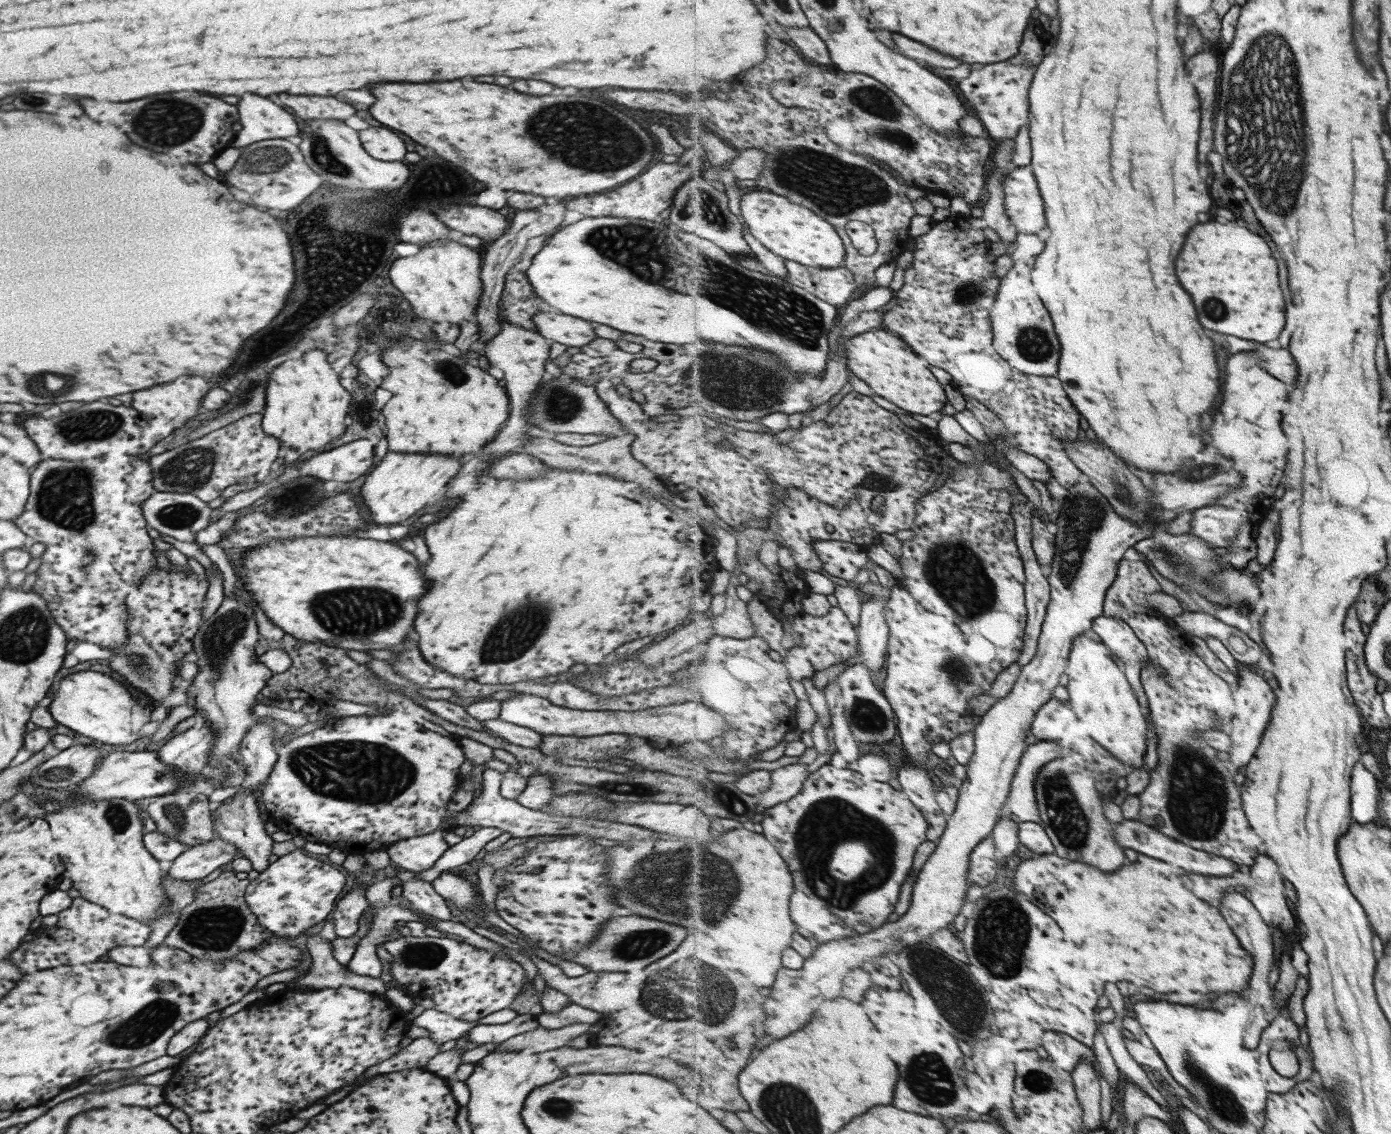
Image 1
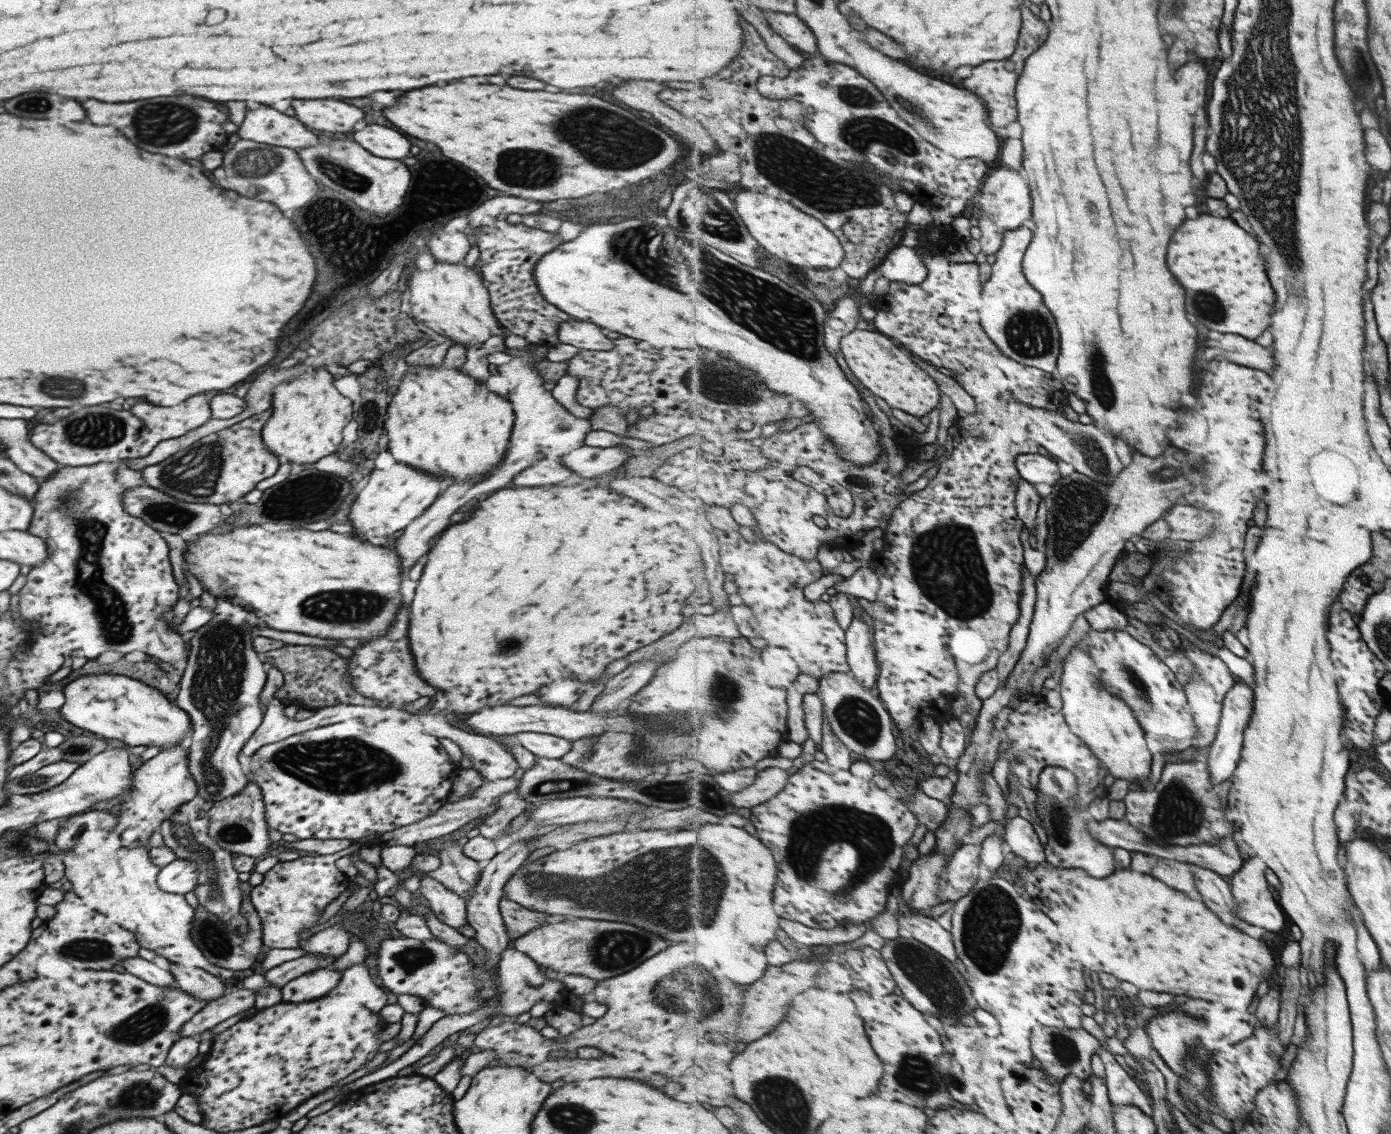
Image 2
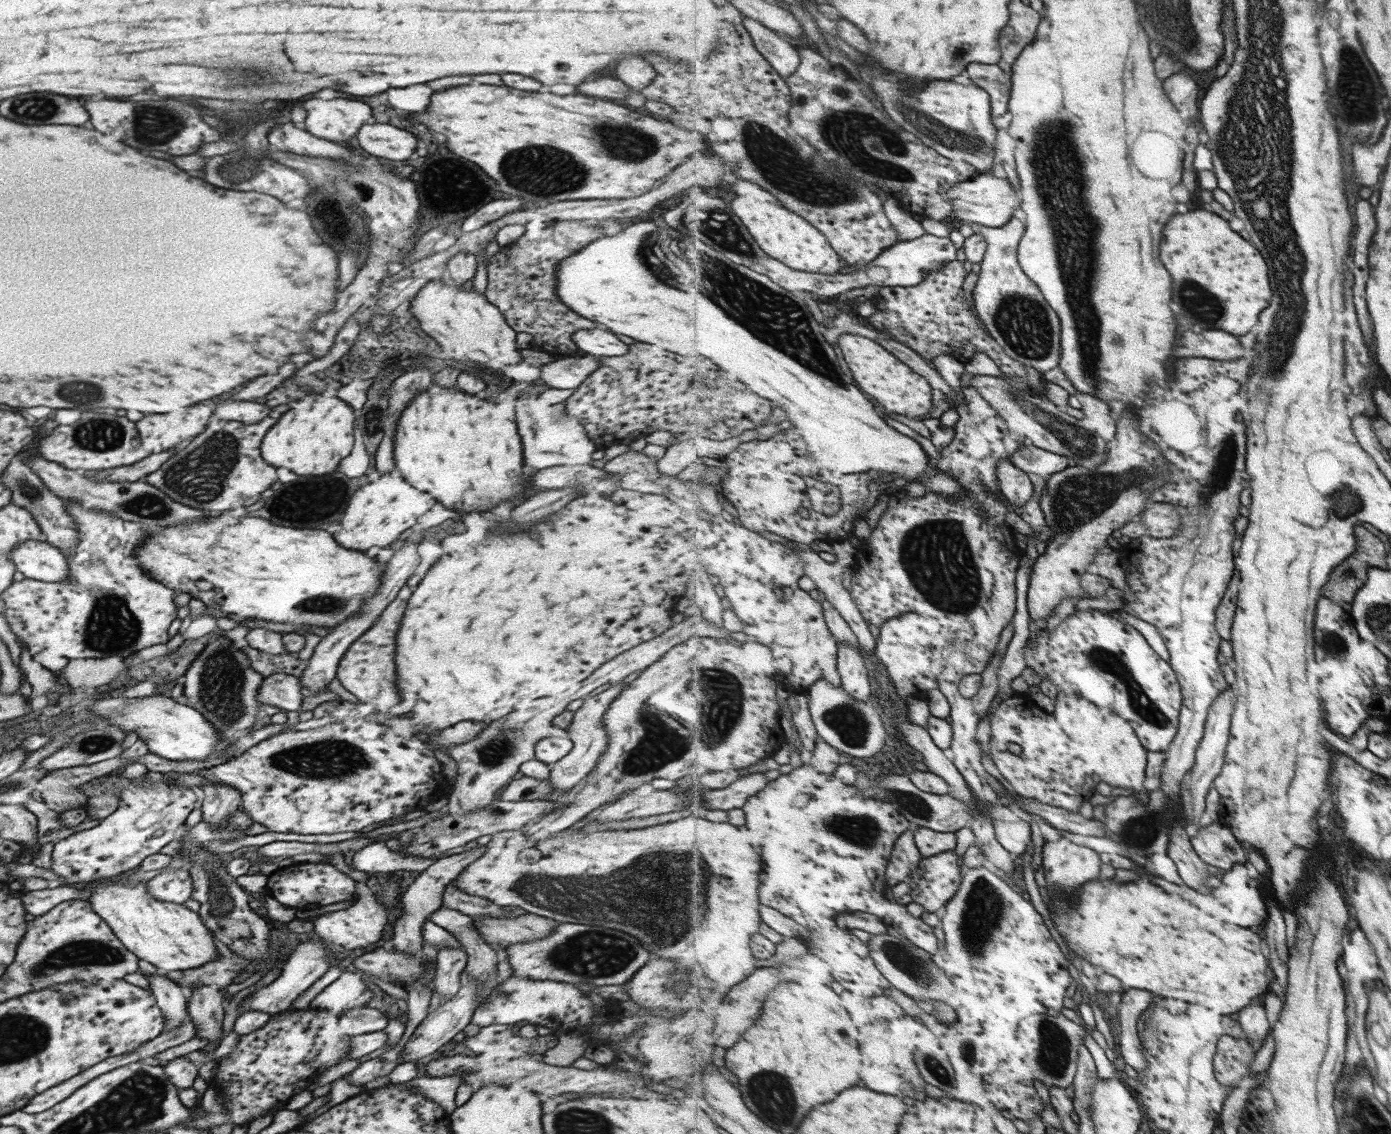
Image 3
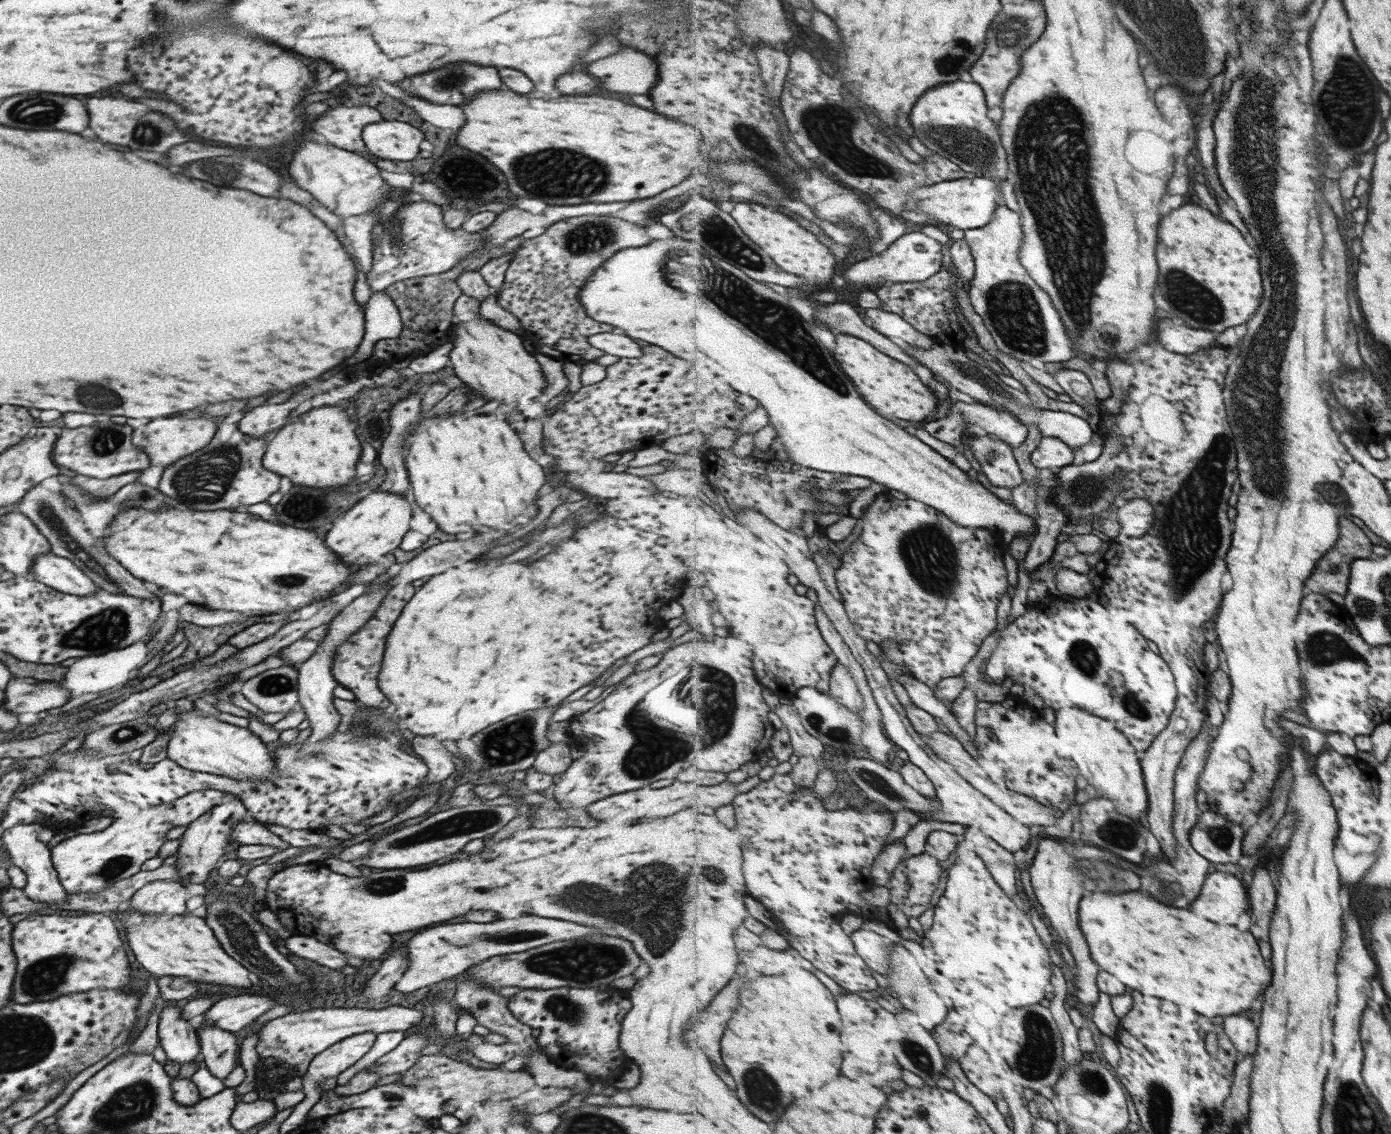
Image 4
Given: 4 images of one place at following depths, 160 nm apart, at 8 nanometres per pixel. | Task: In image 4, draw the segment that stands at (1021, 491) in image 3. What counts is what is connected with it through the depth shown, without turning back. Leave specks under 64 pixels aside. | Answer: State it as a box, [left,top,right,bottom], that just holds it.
[968,433,1024,490]

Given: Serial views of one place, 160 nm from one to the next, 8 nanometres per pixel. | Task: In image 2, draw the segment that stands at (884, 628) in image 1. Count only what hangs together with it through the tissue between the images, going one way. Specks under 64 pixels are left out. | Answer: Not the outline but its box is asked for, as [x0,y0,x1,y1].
[846,615,880,688]

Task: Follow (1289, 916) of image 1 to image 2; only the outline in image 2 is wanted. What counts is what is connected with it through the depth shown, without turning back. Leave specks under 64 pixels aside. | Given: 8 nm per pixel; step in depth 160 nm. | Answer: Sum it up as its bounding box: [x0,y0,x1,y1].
[1231,856,1287,932]

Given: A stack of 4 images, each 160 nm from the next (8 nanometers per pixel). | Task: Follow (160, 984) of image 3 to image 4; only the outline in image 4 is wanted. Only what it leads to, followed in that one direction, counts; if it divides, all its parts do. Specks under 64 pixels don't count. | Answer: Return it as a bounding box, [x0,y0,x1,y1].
[158,1003,205,1068]

